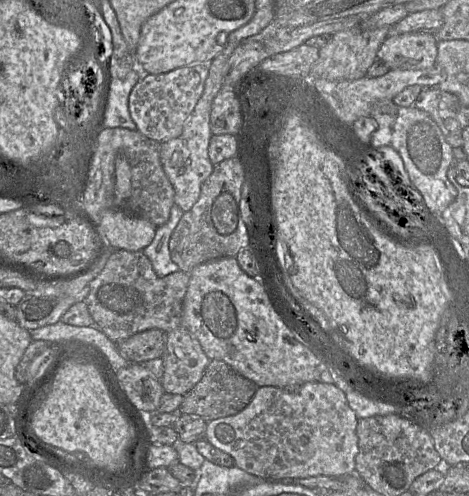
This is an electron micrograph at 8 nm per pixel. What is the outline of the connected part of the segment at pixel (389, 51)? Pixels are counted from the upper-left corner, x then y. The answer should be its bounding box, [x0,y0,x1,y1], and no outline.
[377,32,438,70]

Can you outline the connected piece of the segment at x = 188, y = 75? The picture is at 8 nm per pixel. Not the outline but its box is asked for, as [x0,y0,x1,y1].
[128,65,209,142]

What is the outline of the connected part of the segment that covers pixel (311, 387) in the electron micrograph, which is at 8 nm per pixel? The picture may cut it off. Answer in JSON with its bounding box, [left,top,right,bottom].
[205,382,358,480]

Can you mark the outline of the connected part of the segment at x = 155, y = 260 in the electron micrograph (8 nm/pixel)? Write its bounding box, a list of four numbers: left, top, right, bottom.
[142,204,183,277]

